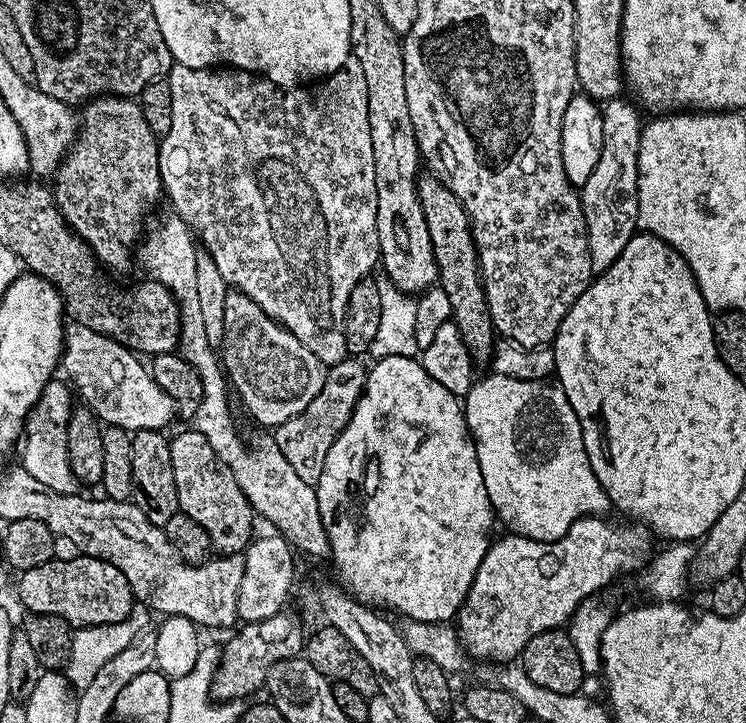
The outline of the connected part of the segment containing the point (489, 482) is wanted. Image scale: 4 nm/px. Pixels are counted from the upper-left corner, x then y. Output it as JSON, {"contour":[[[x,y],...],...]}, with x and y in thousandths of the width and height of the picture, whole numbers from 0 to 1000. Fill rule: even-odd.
{"contour":[[[661,513],[657,520],[646,526],[639,524],[634,530],[633,538],[626,548],[621,549],[619,563],[622,566],[622,582],[627,586],[627,598],[633,602],[633,610],[638,613],[638,627],[641,628],[641,645],[646,645],[646,667],[651,667],[651,683],[660,696],[660,707],[664,718],[677,725],[682,737],[693,741],[704,741],[712,747],[747,747],[753,744],[769,728],[769,722],[780,714],[798,714],[816,707],[818,698],[815,685],[807,678],[796,650],[791,645],[791,633],[786,628],[786,617],[780,611],[780,589],[759,550],[759,545],[752,539],[749,530],[739,524],[728,526],[701,526],[700,523],[674,520],[673,516]]]}

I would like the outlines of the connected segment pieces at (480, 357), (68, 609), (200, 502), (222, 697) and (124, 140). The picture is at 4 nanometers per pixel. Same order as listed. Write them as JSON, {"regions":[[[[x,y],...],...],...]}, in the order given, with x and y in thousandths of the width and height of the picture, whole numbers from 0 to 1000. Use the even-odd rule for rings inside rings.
{"regions":[[[[564,242],[558,261],[566,279],[566,293],[571,296],[576,337],[582,340],[582,357],[590,380],[587,396],[603,412],[605,447],[614,451],[619,473],[625,473],[634,499],[639,505],[653,505],[661,497],[668,461],[657,440],[649,387],[643,383],[643,353],[638,332],[633,328],[633,303],[617,275],[583,242]]],[[[109,766],[92,776],[71,772],[56,783],[46,783],[46,788],[25,793],[24,801],[21,819],[38,846],[72,849],[95,863],[98,870],[164,860],[180,840],[169,794],[164,794],[158,783],[125,769]]],[[[261,595],[241,598],[228,609],[228,639],[233,645],[233,678],[239,678],[241,707],[260,716],[276,739],[282,739],[286,765],[295,769],[320,769],[338,751],[340,710],[324,672],[314,664],[314,656],[298,633],[287,625],[287,617]]],[[[386,844],[374,846],[371,852],[347,858],[345,863],[328,862],[322,866],[327,869],[318,867],[310,876],[312,880],[302,891],[298,891],[295,918],[291,921],[290,931],[284,939],[284,961],[291,970],[322,971],[328,967],[326,963],[332,963],[336,957],[346,956],[347,952],[350,956],[358,947],[359,934],[369,918],[379,913],[395,913],[406,903],[410,889],[408,858],[402,852],[390,852],[389,846]]],[[[131,133],[111,145],[105,166],[102,196],[91,207],[72,239],[72,270],[78,290],[103,326],[109,326],[129,353],[130,361],[150,376],[166,376],[180,365],[180,344],[194,325],[193,303],[217,277],[214,252],[214,194],[201,180],[186,142],[170,133]]]]}

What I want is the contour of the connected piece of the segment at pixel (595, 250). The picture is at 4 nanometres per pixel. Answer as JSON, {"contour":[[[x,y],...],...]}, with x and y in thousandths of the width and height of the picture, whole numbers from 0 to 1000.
{"contour":[[[827,136],[808,145],[808,195],[807,213],[796,238],[786,254],[776,261],[777,284],[783,286],[786,318],[788,320],[788,344],[795,372],[807,378],[820,369],[820,364],[839,346],[839,335],[854,320],[855,311],[855,207],[861,165],[853,156],[854,145],[846,137]]]}

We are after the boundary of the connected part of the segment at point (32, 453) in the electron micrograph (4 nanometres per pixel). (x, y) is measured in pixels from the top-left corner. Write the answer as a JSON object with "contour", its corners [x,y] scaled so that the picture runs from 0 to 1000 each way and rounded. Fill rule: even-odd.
{"contour":[[[71,523],[34,581],[29,613],[25,615],[25,620],[28,618],[25,640],[32,651],[40,656],[40,661],[51,661],[56,672],[67,672],[67,678],[78,678],[87,683],[101,682],[105,675],[105,665],[94,650],[94,633],[88,622],[91,585],[97,577],[98,563],[98,538],[84,524]]]}

